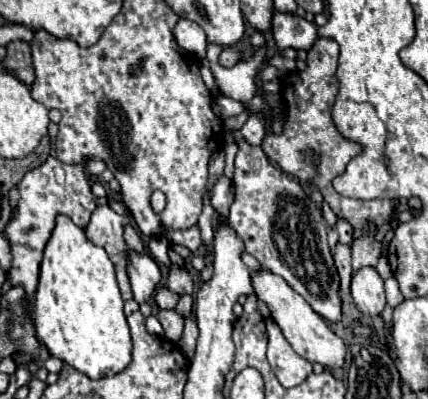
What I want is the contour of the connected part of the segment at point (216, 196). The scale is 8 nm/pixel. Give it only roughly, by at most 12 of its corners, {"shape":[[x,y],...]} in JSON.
{"shape":[[227,177],[215,183],[211,203],[227,217],[233,185]]}

